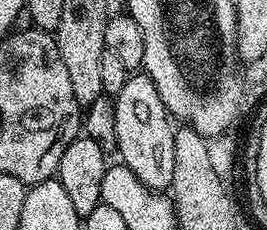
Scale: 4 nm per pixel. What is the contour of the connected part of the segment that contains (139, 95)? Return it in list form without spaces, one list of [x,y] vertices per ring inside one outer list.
[[[146,74],[128,75],[125,86],[113,98],[115,106],[115,152],[118,159],[137,174],[146,188],[170,189],[173,182],[173,142],[175,128],[167,107],[161,102],[161,94]]]

